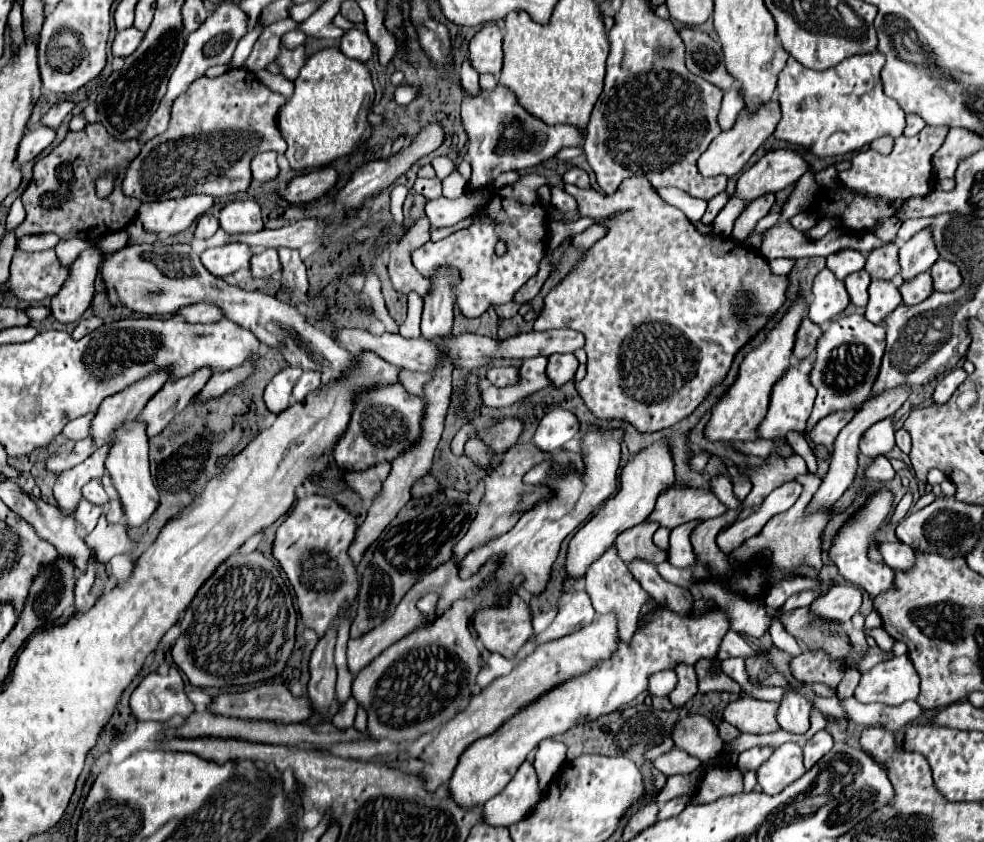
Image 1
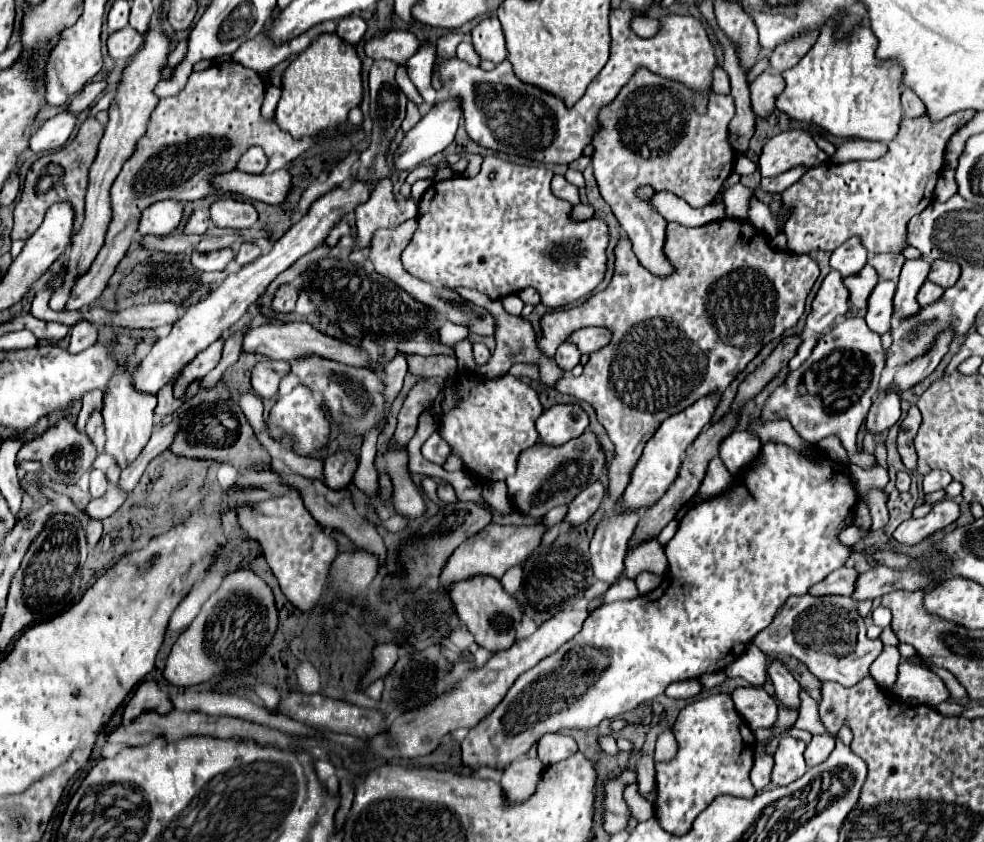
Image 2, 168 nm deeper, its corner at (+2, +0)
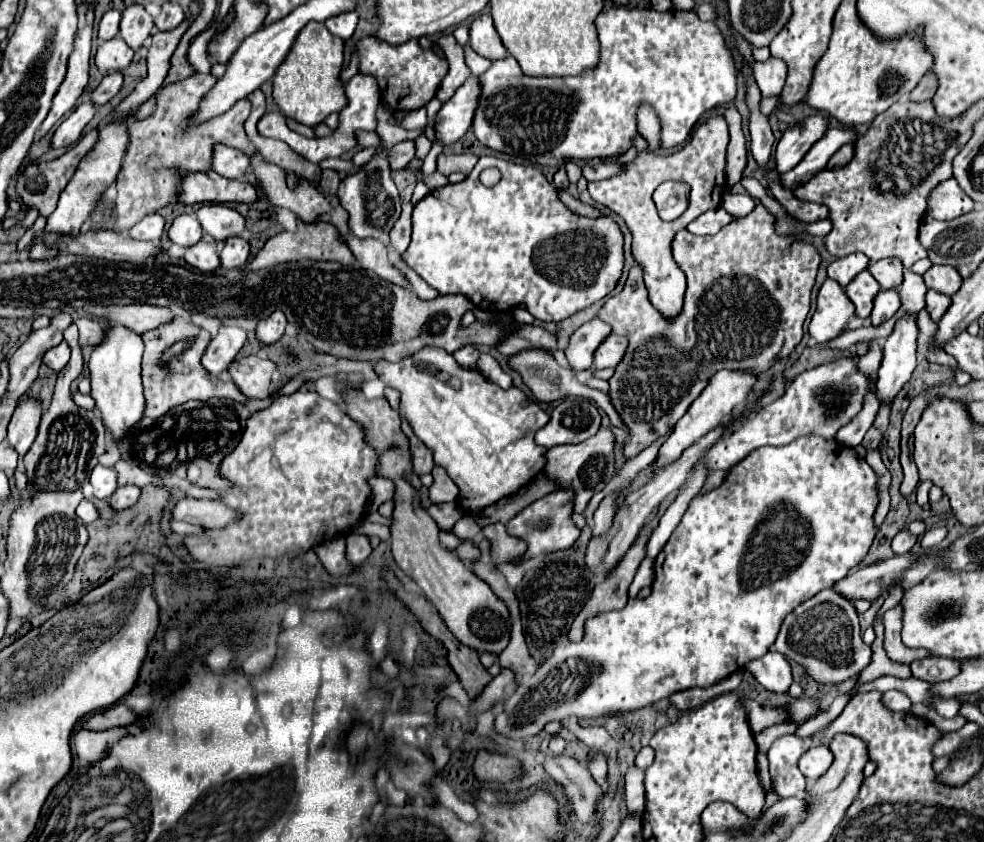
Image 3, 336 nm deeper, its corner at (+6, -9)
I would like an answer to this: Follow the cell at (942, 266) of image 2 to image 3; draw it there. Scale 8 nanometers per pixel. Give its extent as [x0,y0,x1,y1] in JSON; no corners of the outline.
[923,266,961,296]

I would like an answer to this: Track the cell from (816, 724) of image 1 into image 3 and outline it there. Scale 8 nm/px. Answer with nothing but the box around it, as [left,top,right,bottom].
[769,590,871,684]

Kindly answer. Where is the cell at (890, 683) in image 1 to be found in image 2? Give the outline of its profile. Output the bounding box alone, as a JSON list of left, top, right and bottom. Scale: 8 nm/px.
[889,661,951,707]

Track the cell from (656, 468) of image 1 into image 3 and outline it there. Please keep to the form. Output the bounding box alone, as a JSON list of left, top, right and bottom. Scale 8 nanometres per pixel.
[651,370,757,474]

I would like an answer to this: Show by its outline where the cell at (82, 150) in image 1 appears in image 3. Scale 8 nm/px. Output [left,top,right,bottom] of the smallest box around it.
[17,130,99,218]

